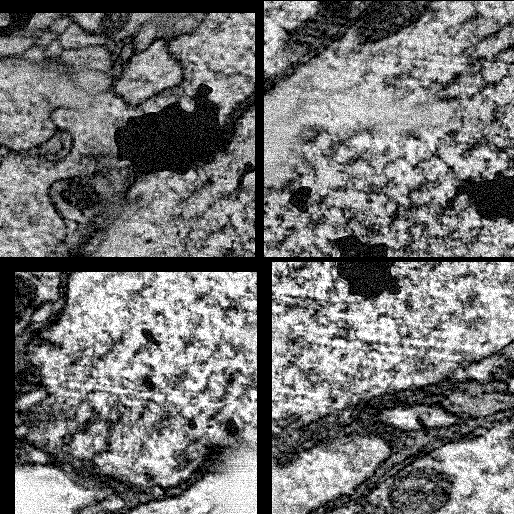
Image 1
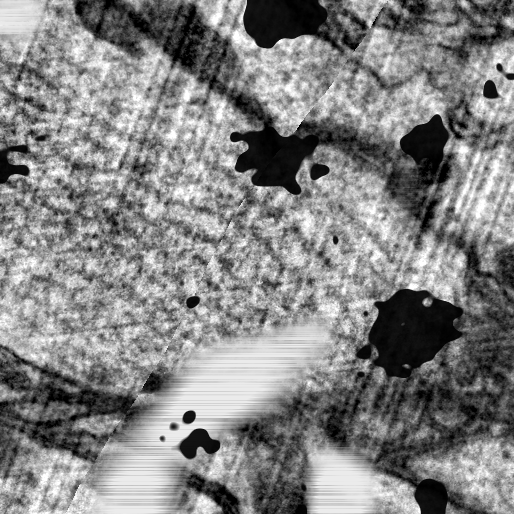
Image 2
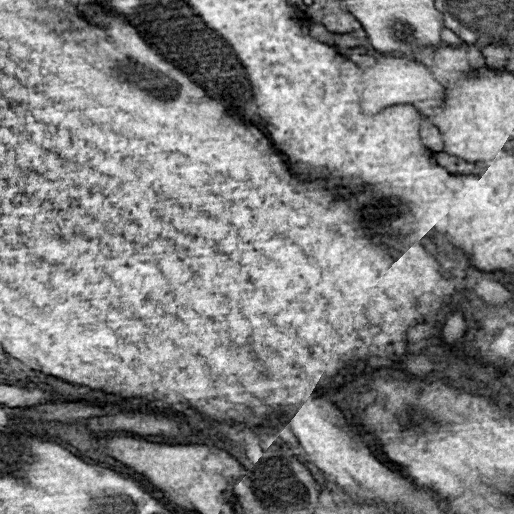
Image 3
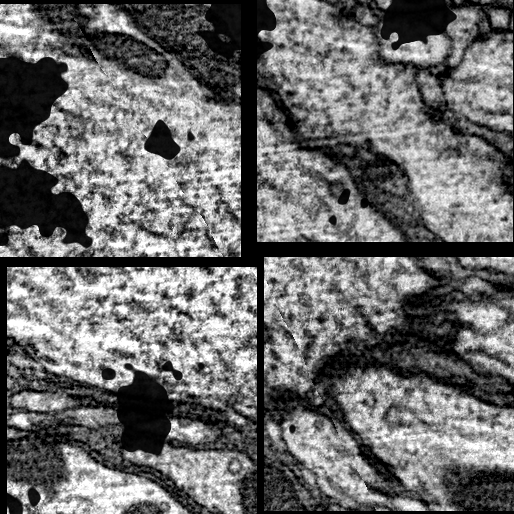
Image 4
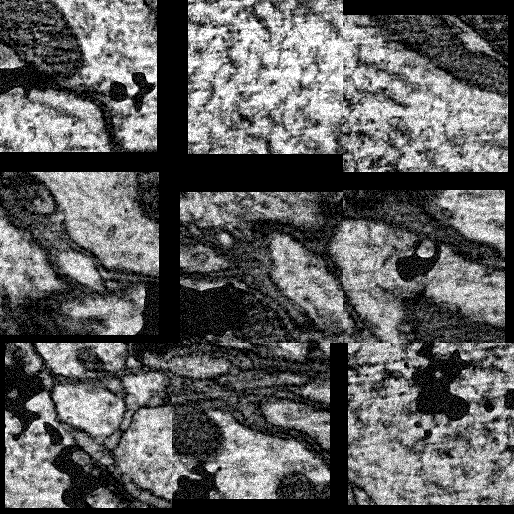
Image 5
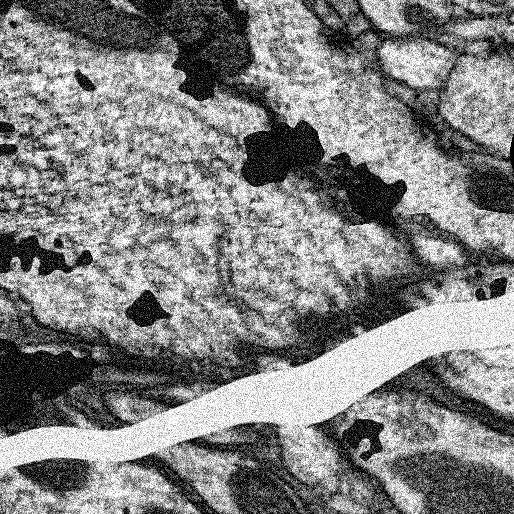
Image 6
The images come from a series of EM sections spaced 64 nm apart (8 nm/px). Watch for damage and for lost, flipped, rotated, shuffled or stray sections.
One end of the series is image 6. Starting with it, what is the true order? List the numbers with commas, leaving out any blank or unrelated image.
6, 5, 4, 3, 2, 1

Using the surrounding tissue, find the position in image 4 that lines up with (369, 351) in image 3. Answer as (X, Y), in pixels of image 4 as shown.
(358, 351)

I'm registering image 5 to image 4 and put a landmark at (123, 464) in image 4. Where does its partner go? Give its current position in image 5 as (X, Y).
(269, 429)

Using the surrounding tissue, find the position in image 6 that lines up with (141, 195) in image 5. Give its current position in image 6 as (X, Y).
(478, 186)

